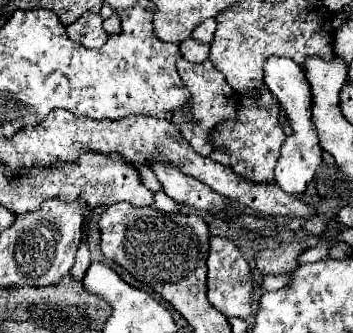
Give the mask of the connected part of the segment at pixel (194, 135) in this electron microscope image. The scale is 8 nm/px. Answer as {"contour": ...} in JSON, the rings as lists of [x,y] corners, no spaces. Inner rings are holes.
{"contour":[[[180,58],[176,62],[176,68],[178,68],[178,74],[180,74],[184,86],[188,86],[188,90],[192,94],[192,98],[190,98],[190,110],[192,110],[190,114],[192,114],[192,118],[186,118],[184,112],[182,114],[180,112],[174,112],[174,114],[170,114],[170,122],[174,122],[174,126],[184,134],[184,138],[190,142],[190,146],[198,154],[208,156],[212,152],[212,146],[208,144],[210,130],[216,124],[220,124],[222,120],[234,118],[234,112],[236,112],[236,106],[238,106],[240,96],[234,94],[234,90],[226,84],[224,74],[220,70],[216,70],[210,60],[206,60],[204,64],[192,64],[192,62]]]}

